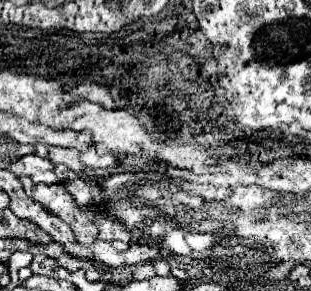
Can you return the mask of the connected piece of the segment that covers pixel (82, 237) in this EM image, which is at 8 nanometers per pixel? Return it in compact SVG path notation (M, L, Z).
M22 176L18 180L32 200L40 202L48 212L56 214L72 228L76 242L88 244L88 240L96 240L98 226L92 226L88 216L78 208L74 196L62 184L52 184L52 186L34 184L28 176Z

